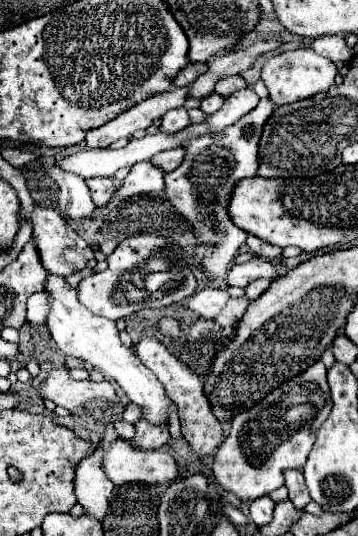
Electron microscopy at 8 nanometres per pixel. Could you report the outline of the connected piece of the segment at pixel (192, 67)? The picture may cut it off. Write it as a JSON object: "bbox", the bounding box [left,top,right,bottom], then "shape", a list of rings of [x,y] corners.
{"bbox":[174,64,206,86],"shape":[[[188,64],[184,70],[178,72],[178,76],[174,78],[174,86],[190,86],[200,74],[204,74],[206,64]]]}

